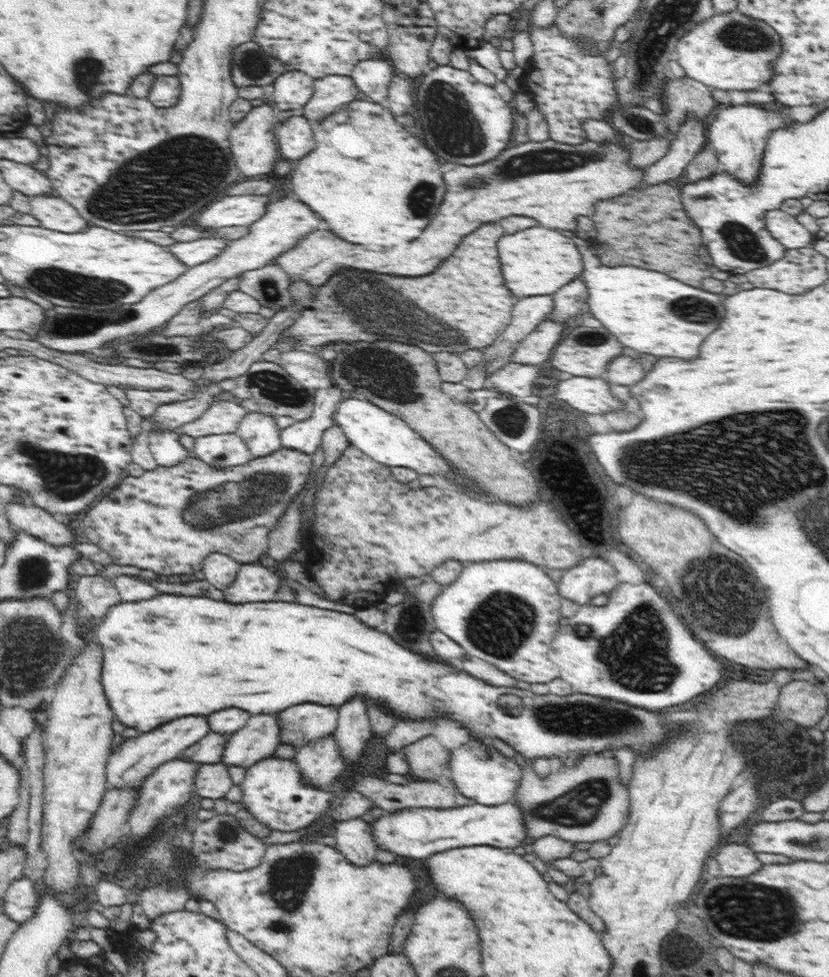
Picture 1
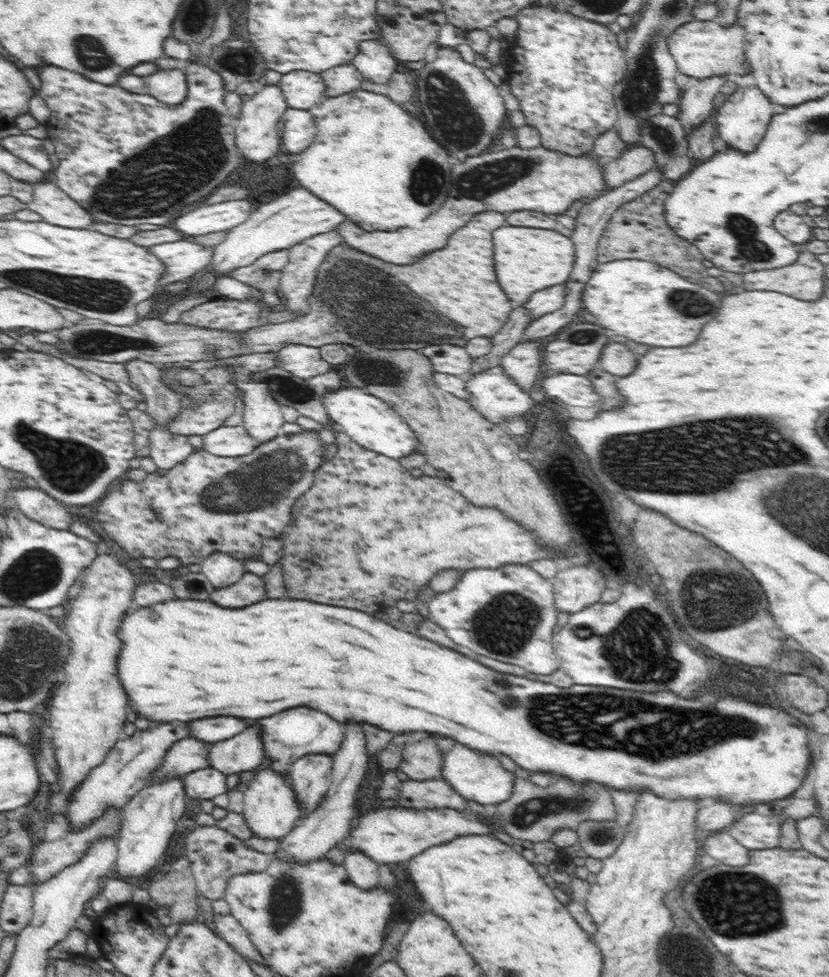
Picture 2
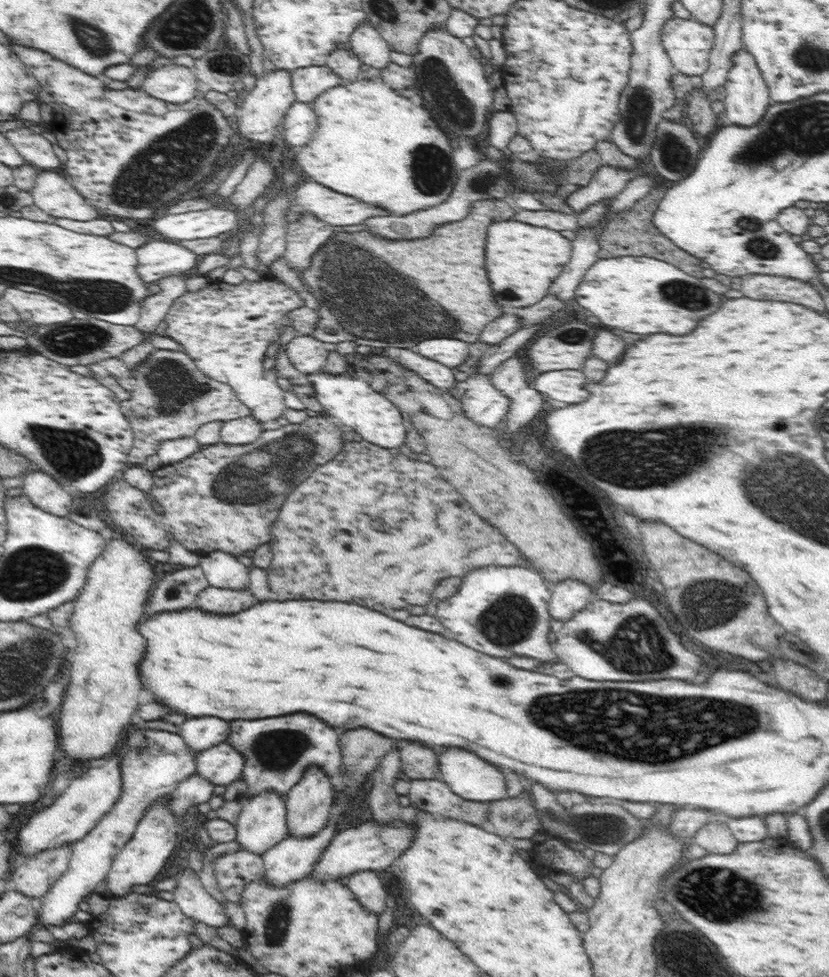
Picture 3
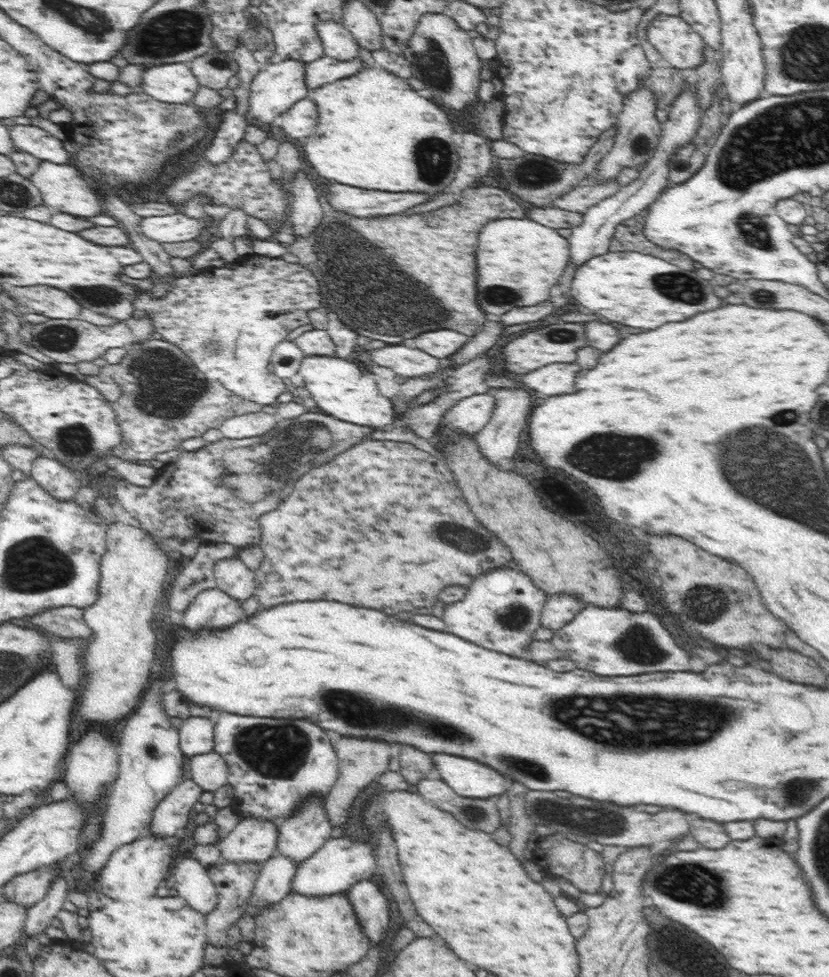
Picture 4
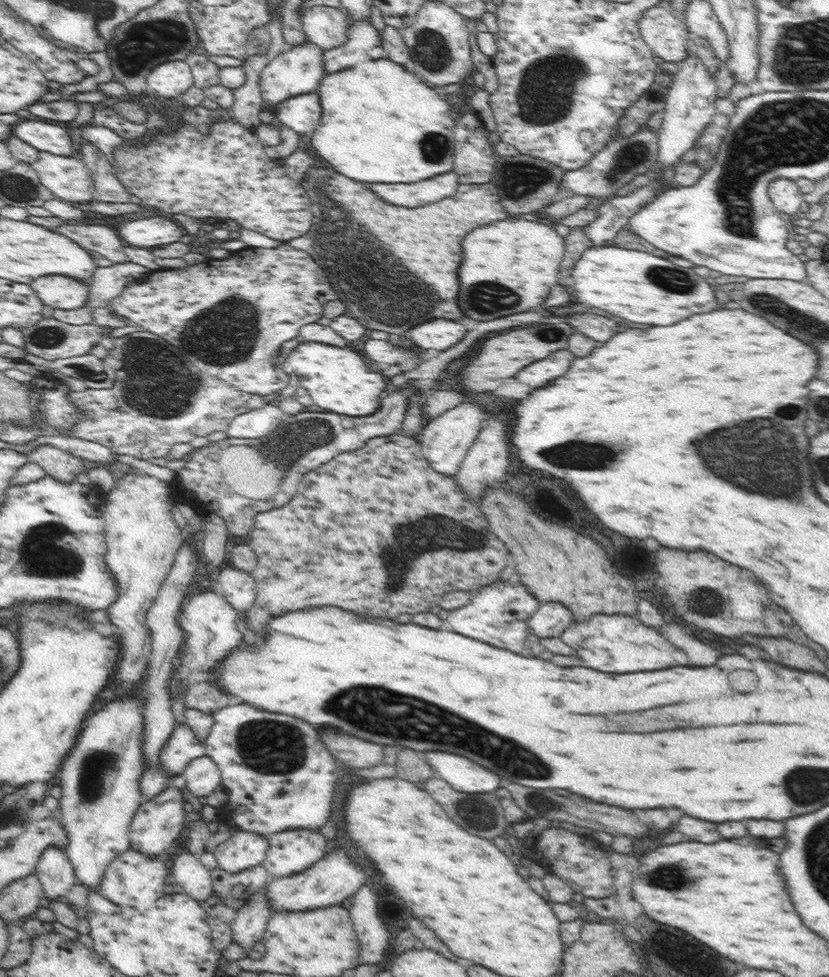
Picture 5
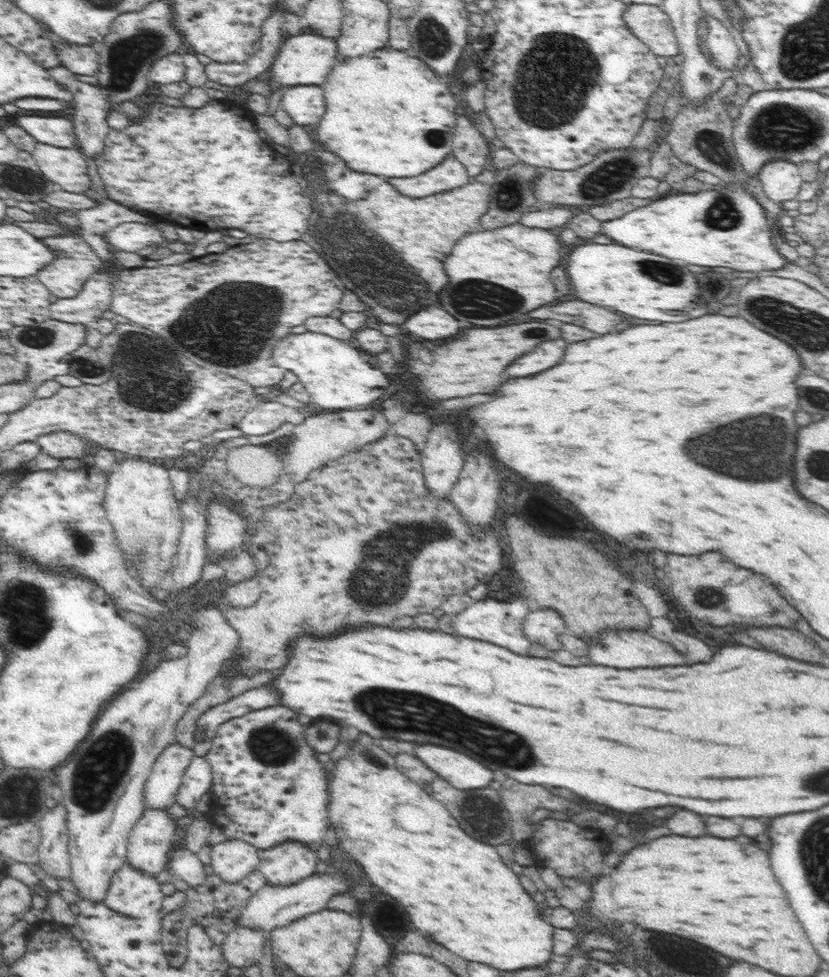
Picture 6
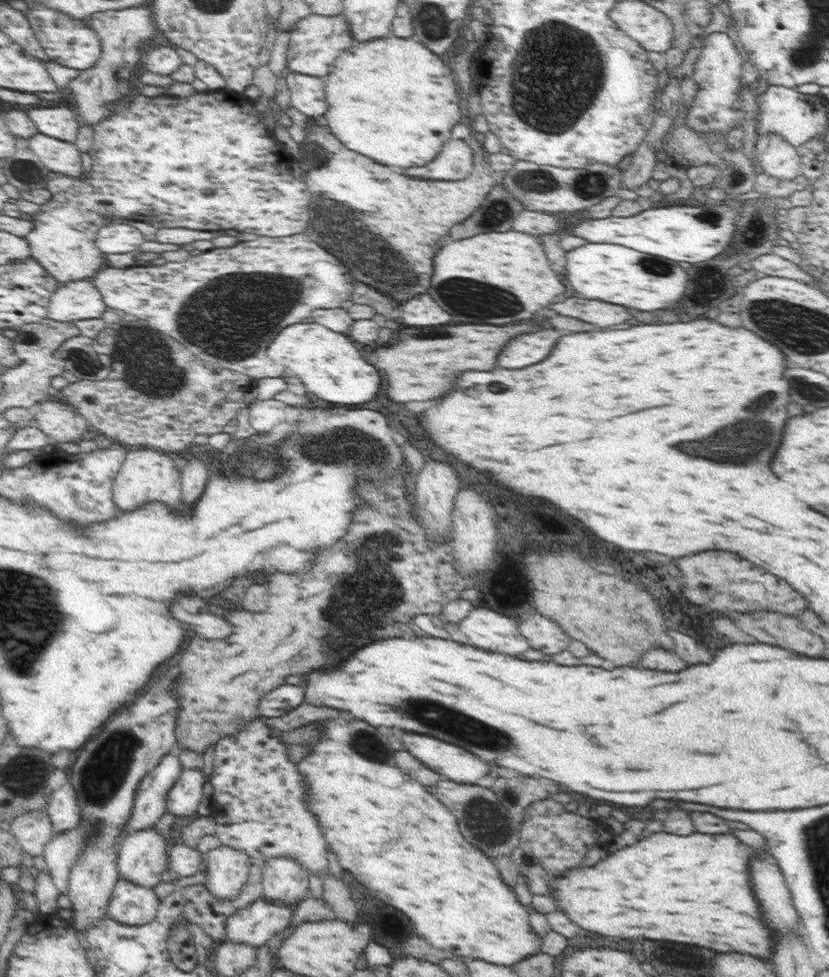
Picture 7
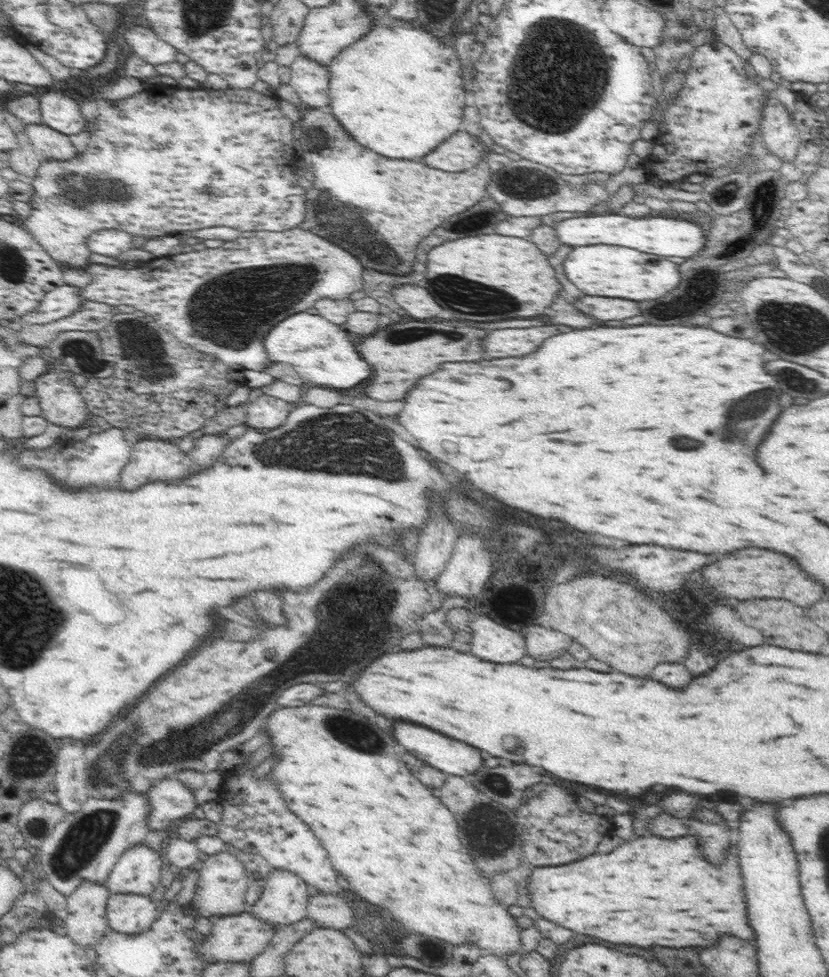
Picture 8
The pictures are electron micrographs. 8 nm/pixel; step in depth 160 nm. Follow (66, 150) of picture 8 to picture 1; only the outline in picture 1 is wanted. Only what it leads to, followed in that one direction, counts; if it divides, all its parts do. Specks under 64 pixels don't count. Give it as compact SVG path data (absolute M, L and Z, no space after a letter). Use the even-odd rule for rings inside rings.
M56 195L30 196L30 204L31 216L34 216L40 222L41 228L52 228L52 230L58 230L58 232L80 232L88 226L86 220L80 217L77 208Z

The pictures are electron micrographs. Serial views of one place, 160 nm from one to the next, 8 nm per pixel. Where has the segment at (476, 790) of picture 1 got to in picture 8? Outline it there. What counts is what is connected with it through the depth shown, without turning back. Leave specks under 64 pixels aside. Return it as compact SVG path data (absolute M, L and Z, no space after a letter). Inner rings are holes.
M396 722L394 724L394 738L406 748L410 750L410 754L414 754L416 758L424 760L426 764L444 772L446 774L456 774L456 776L470 776L472 773L476 774L478 768L482 768L482 756L476 748L460 742L460 740L454 740L454 738L448 738L440 732L434 732L426 726L420 726L420 724L412 724L412 722Z

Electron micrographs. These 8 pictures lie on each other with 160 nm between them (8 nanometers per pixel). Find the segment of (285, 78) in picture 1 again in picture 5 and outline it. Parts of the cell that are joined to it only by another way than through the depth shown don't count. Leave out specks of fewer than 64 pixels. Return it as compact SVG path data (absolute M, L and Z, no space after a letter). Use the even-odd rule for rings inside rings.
M355 20L348 27L343 45L323 51L324 71L338 72L352 68L362 61L386 58L382 41L370 21Z

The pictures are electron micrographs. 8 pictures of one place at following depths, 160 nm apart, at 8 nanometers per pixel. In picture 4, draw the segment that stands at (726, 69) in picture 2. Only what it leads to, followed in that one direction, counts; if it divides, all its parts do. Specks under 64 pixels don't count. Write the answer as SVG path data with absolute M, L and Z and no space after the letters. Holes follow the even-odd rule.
M657 14L645 28L648 42L673 69L695 69L704 60L703 38L681 17Z

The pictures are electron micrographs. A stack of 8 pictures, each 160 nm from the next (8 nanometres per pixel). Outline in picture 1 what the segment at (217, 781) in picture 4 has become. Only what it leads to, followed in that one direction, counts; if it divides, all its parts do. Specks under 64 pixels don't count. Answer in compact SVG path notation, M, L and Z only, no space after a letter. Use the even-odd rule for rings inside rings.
M252 716L240 732L228 736L221 763L226 767L254 767L259 760L274 755L274 751L281 744L279 736L280 727L276 722L276 716Z

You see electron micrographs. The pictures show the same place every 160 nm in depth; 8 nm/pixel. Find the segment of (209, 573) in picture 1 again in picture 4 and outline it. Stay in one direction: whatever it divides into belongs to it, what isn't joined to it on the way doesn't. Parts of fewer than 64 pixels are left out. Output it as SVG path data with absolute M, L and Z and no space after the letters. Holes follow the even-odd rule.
M222 558L214 564L216 588L243 602L255 594L254 571L250 570L240 559Z

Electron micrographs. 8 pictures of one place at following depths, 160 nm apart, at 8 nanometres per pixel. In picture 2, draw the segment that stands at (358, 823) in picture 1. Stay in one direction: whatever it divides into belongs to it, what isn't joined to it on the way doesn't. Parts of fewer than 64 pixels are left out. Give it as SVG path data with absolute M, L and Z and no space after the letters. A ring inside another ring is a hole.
M346 850L345 861L343 862L350 882L362 890L374 890L378 888L380 880L379 864L369 856L357 850Z

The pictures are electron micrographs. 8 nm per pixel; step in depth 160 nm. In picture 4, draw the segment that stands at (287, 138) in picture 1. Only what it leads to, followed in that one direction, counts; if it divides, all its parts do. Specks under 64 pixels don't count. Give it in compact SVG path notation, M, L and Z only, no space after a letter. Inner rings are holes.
M308 97L303 98L278 116L274 124L280 126L290 138L306 138L312 134L318 124L316 103Z

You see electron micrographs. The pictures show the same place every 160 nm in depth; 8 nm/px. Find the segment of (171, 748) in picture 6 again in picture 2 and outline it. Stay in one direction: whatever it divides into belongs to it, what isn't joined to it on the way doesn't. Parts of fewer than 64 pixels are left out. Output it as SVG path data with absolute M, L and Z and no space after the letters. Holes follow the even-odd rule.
M218 716L218 718L204 718L204 720L192 720L188 724L182 724L182 726L187 726L189 730L190 737L201 740L206 743L216 743L223 740L228 740L232 736L244 732L246 728L246 722L240 720L240 718L228 718L228 716Z

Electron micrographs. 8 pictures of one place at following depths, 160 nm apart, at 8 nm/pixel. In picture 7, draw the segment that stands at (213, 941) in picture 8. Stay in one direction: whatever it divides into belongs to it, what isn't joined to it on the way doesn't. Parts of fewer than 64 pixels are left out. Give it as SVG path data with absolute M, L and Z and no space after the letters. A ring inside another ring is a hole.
M261 897L238 910L225 922L225 940L261 947L290 926L295 906L275 904Z

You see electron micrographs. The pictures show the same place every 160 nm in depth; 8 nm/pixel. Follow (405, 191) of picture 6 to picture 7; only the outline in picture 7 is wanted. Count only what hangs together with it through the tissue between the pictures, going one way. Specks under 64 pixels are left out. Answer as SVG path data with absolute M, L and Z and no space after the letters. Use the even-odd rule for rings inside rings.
M452 139L442 146L438 156L420 166L406 168L402 174L423 180L464 180L474 168L474 152L464 139Z

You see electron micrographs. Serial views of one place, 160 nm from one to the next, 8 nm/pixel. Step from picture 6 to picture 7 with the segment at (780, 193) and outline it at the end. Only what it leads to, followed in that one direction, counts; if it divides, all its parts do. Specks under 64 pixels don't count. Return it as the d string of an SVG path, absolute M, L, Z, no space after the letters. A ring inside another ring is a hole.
M766 133L757 139L756 155L763 172L776 179L789 181L801 175L800 156L795 146L776 133Z

